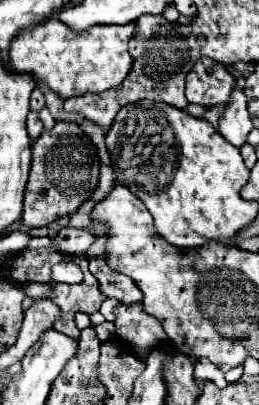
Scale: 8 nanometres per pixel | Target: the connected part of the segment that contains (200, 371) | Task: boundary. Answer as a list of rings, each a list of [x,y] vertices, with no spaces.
[[[200,358],[196,362],[196,368],[194,368],[194,378],[196,380],[212,380],[216,382],[220,388],[224,388],[228,382],[224,380],[224,372],[220,370],[220,366],[216,366],[214,362],[210,362],[208,358]]]

